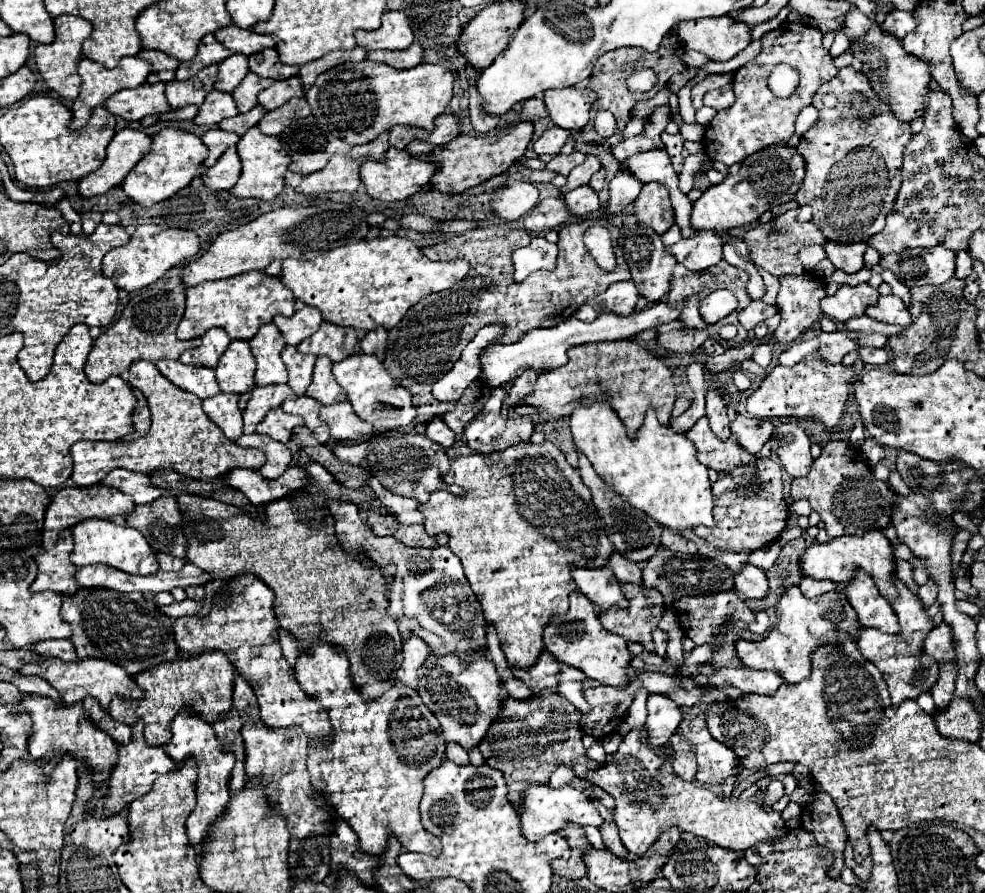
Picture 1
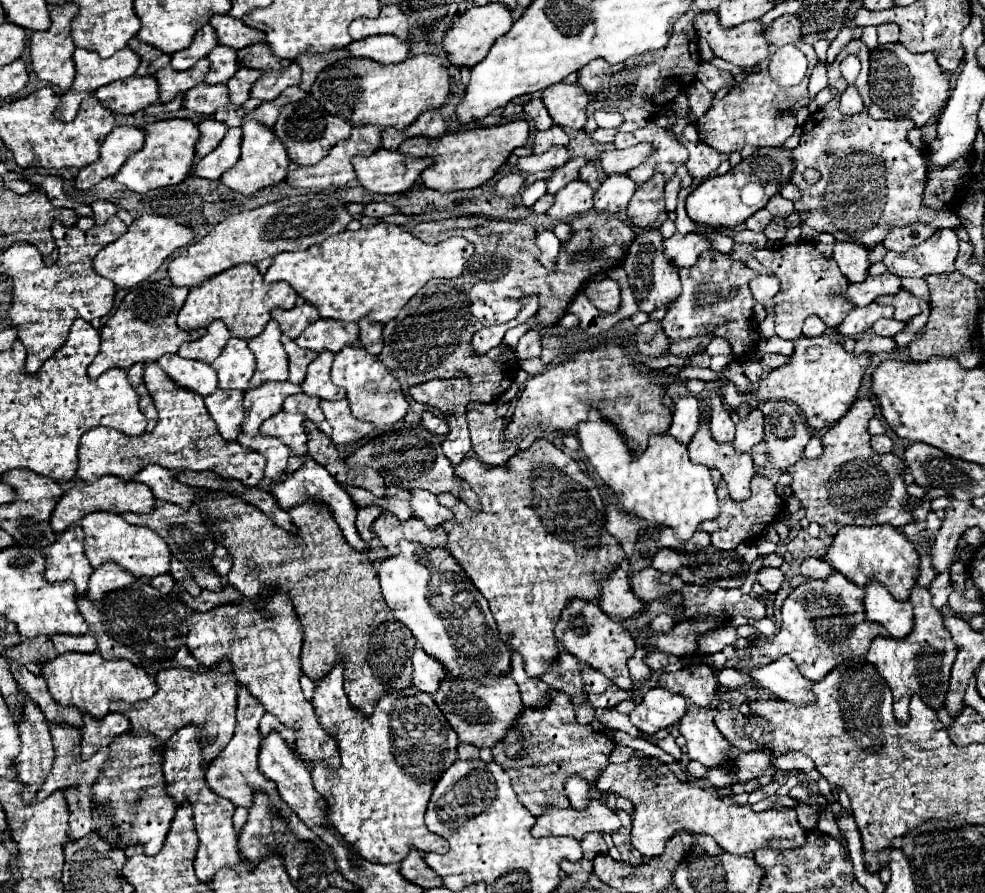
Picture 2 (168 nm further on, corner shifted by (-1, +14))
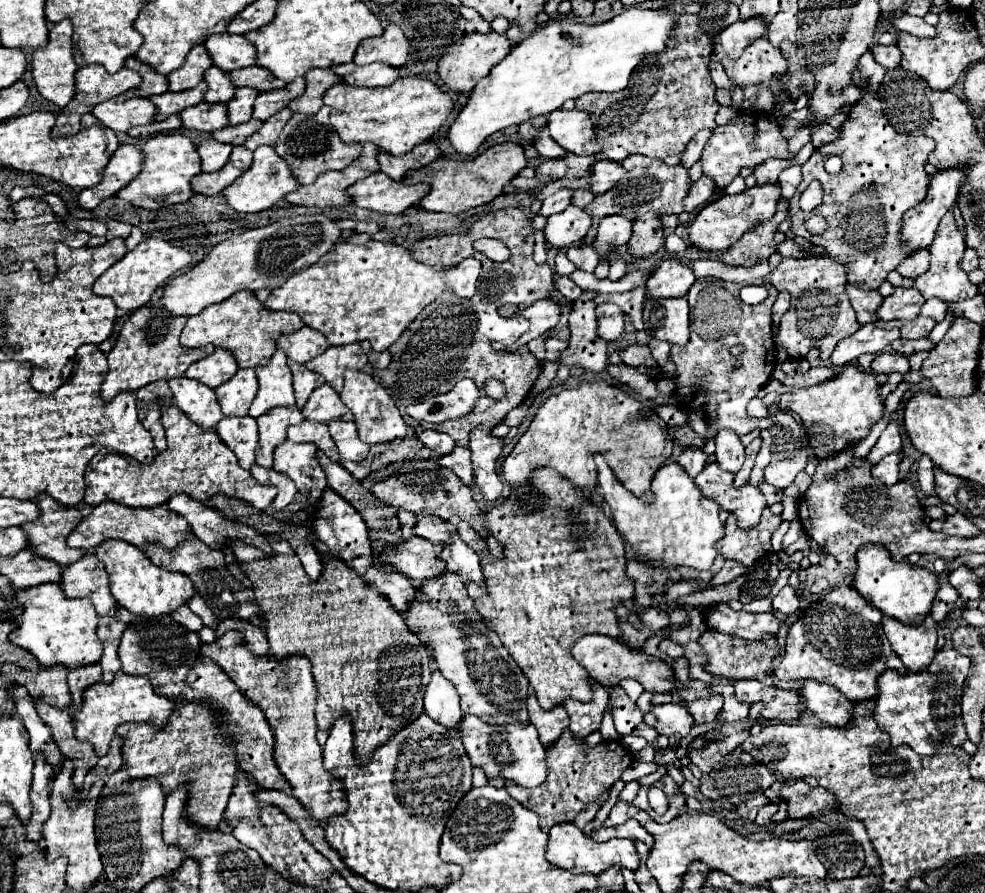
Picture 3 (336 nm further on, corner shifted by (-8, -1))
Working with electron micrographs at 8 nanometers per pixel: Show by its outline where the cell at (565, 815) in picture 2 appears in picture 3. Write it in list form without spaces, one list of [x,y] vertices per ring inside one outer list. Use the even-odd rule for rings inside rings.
[[[561,823],[561,825],[551,827],[545,859],[557,867],[587,871],[593,875],[599,875],[599,871],[603,871],[611,865],[621,865],[631,871],[635,871],[635,867],[639,867],[639,857],[637,857],[637,851],[635,851],[635,845],[631,839],[609,839],[605,843],[597,843],[591,837],[587,837],[581,829],[577,829],[573,823]]]

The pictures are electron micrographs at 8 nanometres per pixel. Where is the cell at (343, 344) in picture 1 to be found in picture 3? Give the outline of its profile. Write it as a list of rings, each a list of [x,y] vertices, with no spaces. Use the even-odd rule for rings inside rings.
[[[359,343],[351,345],[331,345],[327,351],[307,361],[305,367],[323,375],[327,383],[339,393],[343,387],[345,369],[363,369],[367,365],[367,355],[363,353]]]

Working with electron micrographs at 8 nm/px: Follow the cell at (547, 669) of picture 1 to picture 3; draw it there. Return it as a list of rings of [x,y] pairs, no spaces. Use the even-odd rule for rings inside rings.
[[[591,683],[593,699],[589,703],[581,703],[575,699],[565,699],[563,707],[569,713],[571,725],[569,729],[577,737],[587,737],[589,733],[599,729],[599,723],[603,721],[603,711],[607,705],[607,689],[599,683]]]

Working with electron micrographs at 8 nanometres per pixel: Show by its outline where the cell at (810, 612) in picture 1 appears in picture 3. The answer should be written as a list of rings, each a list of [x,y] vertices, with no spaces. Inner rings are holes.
[[[853,587],[833,589],[825,599],[805,609],[789,627],[785,657],[775,667],[775,675],[785,681],[813,679],[817,683],[827,683],[839,689],[849,701],[871,699],[873,707],[877,697],[877,677],[885,669],[907,671],[883,635],[881,617],[883,613],[865,601]]]

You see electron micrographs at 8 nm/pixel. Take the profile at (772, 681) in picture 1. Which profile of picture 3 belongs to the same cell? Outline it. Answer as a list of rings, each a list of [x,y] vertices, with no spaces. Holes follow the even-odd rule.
[[[805,679],[801,681],[799,695],[805,703],[805,709],[821,723],[843,727],[851,719],[851,701],[847,701],[845,695],[839,695],[835,687],[827,687],[827,683],[815,683],[811,679]]]

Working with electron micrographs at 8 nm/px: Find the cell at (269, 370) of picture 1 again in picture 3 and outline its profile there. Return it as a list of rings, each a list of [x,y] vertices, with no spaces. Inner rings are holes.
[[[277,349],[267,365],[255,367],[257,379],[259,379],[259,391],[255,395],[255,401],[249,407],[251,417],[259,417],[265,411],[285,405],[293,407],[295,405],[295,395],[293,395],[293,383],[291,383],[291,371],[287,365],[287,355]]]

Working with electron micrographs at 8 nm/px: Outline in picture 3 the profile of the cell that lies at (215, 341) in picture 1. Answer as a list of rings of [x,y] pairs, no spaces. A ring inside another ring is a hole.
[[[215,349],[213,355],[189,365],[185,375],[189,379],[197,379],[197,381],[201,381],[201,383],[215,389],[215,387],[219,387],[219,383],[225,383],[225,379],[235,375],[237,369],[239,367],[237,367],[231,351]]]

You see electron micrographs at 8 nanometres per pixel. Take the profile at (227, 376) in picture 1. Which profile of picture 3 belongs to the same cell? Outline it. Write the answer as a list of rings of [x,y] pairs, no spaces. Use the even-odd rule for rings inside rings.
[[[237,369],[237,373],[215,389],[217,401],[225,415],[245,417],[251,401],[255,399],[257,377],[255,369]]]

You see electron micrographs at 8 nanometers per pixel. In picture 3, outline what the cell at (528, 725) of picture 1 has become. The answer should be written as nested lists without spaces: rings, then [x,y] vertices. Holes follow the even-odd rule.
[[[565,729],[561,733],[561,737],[555,743],[551,743],[551,747],[547,747],[545,761],[547,761],[549,775],[547,775],[547,781],[543,783],[543,787],[523,789],[523,787],[515,785],[513,781],[507,781],[505,787],[507,787],[509,795],[513,799],[517,799],[523,807],[535,811],[539,817],[547,817],[551,821],[551,825],[575,821],[575,817],[595,801],[605,803],[609,799],[611,785],[623,773],[623,761],[625,761],[625,769],[627,769],[633,763],[633,755],[619,741],[599,743],[591,751],[585,751],[583,743],[585,743],[583,739],[575,737],[569,729]]]

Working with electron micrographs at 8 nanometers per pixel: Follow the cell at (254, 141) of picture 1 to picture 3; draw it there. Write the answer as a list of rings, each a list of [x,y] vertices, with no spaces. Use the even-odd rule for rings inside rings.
[[[265,145],[265,147],[257,147],[253,151],[253,163],[251,163],[249,171],[243,173],[239,179],[235,179],[227,189],[223,189],[223,195],[235,211],[259,213],[259,211],[273,207],[279,199],[283,199],[287,193],[291,193],[295,189],[297,189],[297,181],[295,181],[291,169],[287,167],[287,161],[279,159],[275,149]]]

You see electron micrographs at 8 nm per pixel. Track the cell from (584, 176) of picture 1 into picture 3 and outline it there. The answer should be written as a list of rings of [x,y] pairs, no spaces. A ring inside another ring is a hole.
[[[559,189],[557,193],[553,193],[551,197],[547,197],[545,201],[543,201],[543,207],[541,207],[541,215],[553,215],[553,213],[561,213],[561,211],[565,211],[567,207],[569,207],[569,203],[571,203],[571,197],[573,197],[573,189]]]

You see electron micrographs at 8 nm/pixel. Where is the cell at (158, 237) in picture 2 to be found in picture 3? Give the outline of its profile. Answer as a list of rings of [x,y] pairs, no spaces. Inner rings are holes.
[[[145,237],[133,251],[129,251],[115,267],[109,267],[93,285],[93,291],[97,295],[107,295],[115,301],[115,305],[123,311],[135,311],[143,307],[153,291],[163,285],[171,275],[181,271],[191,263],[191,253],[183,247],[175,247],[169,241],[157,239],[157,237]]]

